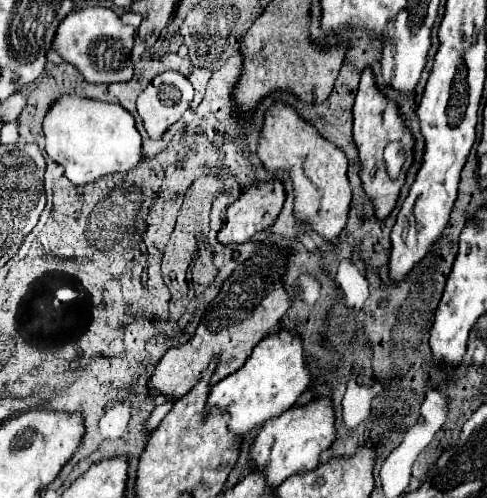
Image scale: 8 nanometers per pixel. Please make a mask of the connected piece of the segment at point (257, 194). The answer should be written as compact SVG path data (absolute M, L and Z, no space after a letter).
M270 181L270 183L260 183L258 187L250 187L250 189L244 189L240 199L234 201L230 207L228 207L228 213L226 213L226 223L224 227L220 229L218 233L218 243L220 245L238 245L238 243L246 243L250 241L256 233L262 233L262 231L268 231L272 227L272 223L276 221L282 205L284 205L284 187L280 181Z

